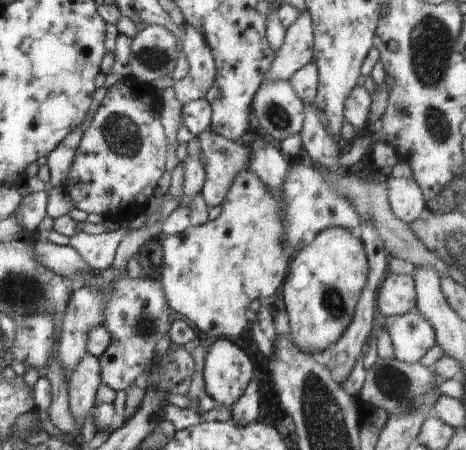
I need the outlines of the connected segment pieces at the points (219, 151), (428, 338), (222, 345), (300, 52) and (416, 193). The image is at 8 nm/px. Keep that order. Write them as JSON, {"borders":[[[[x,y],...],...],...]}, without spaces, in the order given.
{"borders":[[[[211,129],[197,136],[206,157],[205,183],[201,195],[208,208],[222,205],[233,178],[249,168],[249,146],[224,138]]],[[[416,309],[390,319],[386,330],[393,344],[394,358],[405,363],[418,363],[437,344],[434,328]]],[[[217,339],[208,347],[203,366],[205,389],[218,404],[230,408],[244,394],[253,374],[248,355],[230,339]]],[[[304,9],[296,14],[293,22],[286,28],[280,48],[264,75],[264,81],[289,81],[292,75],[314,59],[313,24],[310,13]]],[[[389,177],[388,200],[396,218],[410,224],[427,210],[427,202],[416,181],[407,178]]]]}

